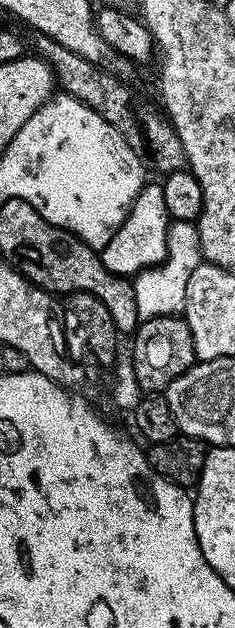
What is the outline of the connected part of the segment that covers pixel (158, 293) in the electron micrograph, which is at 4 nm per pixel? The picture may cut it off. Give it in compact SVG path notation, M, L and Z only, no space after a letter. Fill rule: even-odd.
M173 220L167 234L165 260L159 266L143 269L133 280L133 289L137 295L138 321L184 313L187 278L191 278L191 270L195 270L195 266L201 263L203 257L196 223L192 220Z

